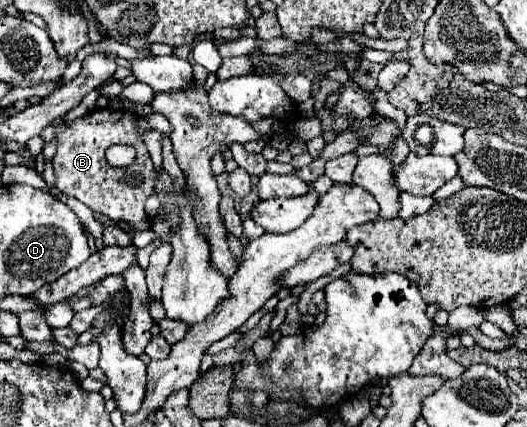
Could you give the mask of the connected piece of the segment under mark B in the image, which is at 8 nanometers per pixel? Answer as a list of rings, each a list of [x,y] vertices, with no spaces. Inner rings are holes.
[[[97,108],[83,118],[77,118],[73,122],[67,122],[65,126],[57,126],[57,152],[53,160],[55,170],[55,186],[65,194],[81,200],[91,210],[97,210],[101,214],[107,214],[111,220],[125,220],[135,230],[147,230],[151,228],[151,220],[145,214],[145,200],[155,190],[155,166],[151,162],[151,156],[147,152],[147,146],[143,142],[143,132],[153,130],[145,118],[137,116],[135,112],[127,108]],[[107,140],[113,140],[113,144],[129,144],[137,148],[137,160],[135,164],[127,168],[111,166],[105,158]]]

